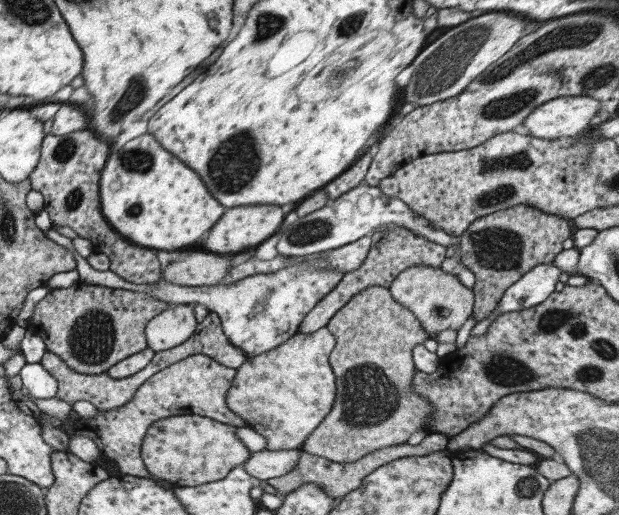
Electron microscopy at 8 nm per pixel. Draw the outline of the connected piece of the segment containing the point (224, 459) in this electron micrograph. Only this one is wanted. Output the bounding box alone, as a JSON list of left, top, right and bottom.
[141,414,251,487]

